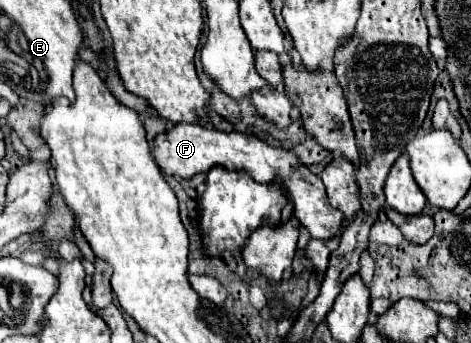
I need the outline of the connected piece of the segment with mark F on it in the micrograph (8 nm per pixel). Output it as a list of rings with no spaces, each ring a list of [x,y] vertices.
[[[178,123],[172,131],[162,133],[154,139],[152,155],[164,173],[182,179],[190,179],[198,173],[210,171],[214,165],[220,165],[228,171],[244,171],[256,183],[280,183],[286,189],[286,197],[294,207],[294,217],[300,221],[302,227],[310,231],[314,239],[330,241],[344,221],[342,213],[328,203],[324,183],[318,175],[310,173],[308,167],[302,165],[292,151],[270,147],[254,135],[240,131],[220,133],[216,129],[206,129],[196,123]]]

